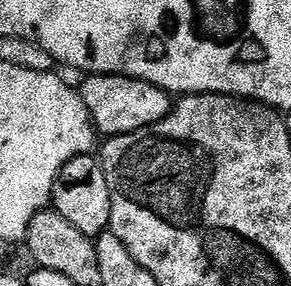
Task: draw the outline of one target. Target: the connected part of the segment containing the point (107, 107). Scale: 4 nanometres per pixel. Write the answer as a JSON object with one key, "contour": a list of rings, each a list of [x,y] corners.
{"contour":[[[95,73],[86,76],[82,81],[85,82],[79,85],[79,92],[89,112],[89,118],[93,120],[93,127],[98,134],[106,138],[151,127],[173,111],[175,101],[170,94],[134,77],[122,77],[119,73]]]}

